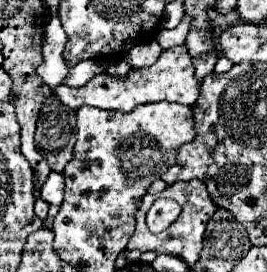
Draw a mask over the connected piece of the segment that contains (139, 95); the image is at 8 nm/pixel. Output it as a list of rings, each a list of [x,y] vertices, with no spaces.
[[[186,45],[162,51],[162,55],[152,67],[146,67],[140,71],[132,69],[126,79],[118,79],[118,77],[110,77],[102,73],[78,89],[70,89],[66,85],[58,85],[54,89],[54,95],[62,103],[66,103],[70,109],[90,105],[98,109],[112,109],[112,111],[124,111],[124,113],[132,111],[140,103],[154,103],[154,101],[174,101],[180,105],[194,105],[198,99],[198,93],[200,93],[200,87],[194,75],[194,65],[188,59]]]

